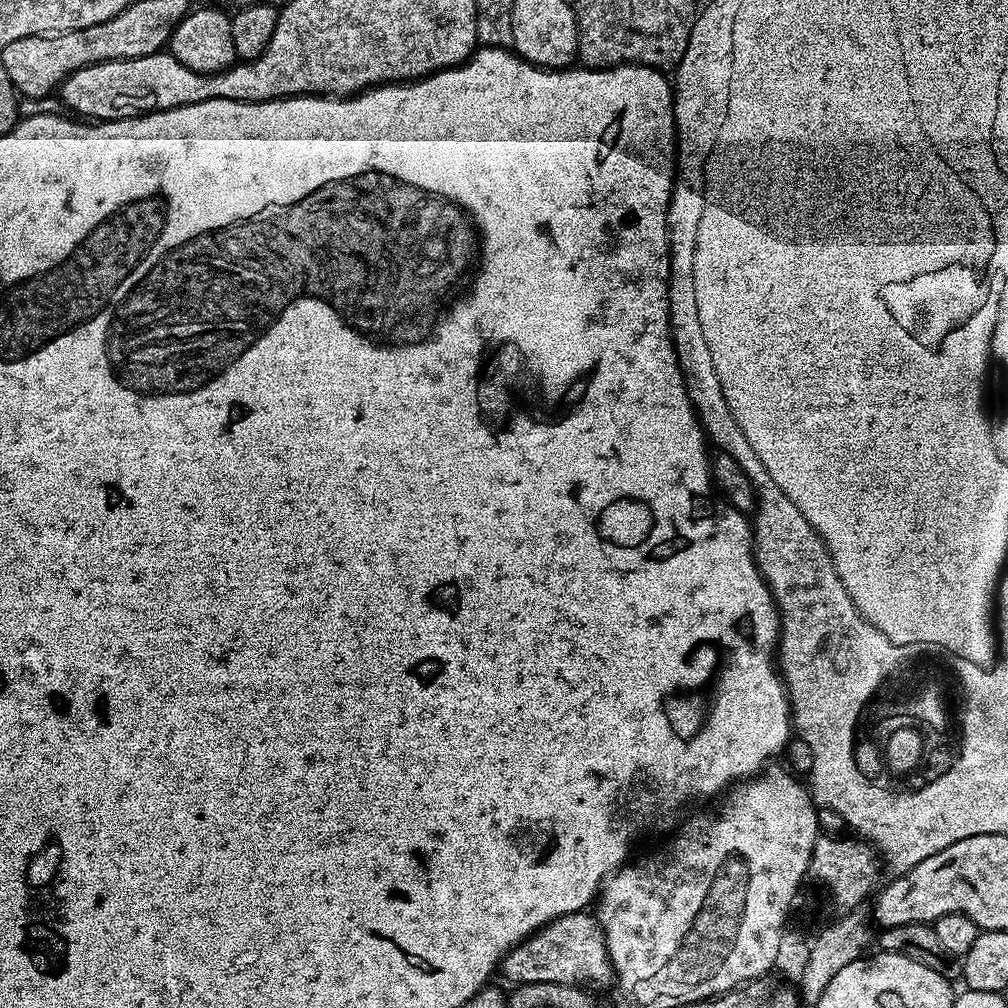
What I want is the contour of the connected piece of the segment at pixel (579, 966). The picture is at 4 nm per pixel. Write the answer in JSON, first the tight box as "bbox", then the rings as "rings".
{"bbox":[502,911,614,988],"rings":[[[591,911],[568,912],[511,948],[502,961],[504,976],[512,986],[521,984],[570,984],[590,982],[604,988],[614,980],[610,954],[602,926]]]}

